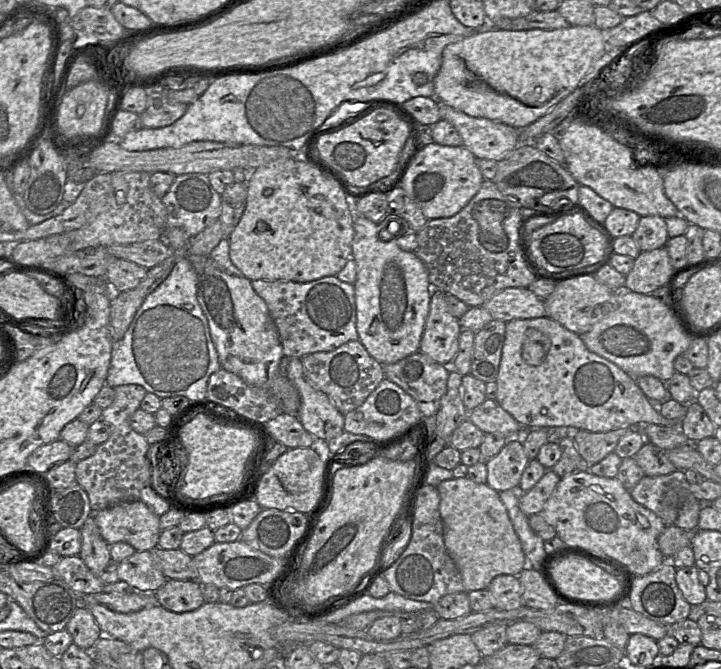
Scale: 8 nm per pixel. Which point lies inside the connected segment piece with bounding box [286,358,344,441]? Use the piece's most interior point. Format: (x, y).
(317, 414)

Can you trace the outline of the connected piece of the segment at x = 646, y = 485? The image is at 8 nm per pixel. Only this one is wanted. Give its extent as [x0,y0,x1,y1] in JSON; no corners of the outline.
[630,470,690,526]

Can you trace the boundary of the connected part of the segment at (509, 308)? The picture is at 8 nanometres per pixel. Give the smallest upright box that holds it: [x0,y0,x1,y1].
[483,288,546,323]

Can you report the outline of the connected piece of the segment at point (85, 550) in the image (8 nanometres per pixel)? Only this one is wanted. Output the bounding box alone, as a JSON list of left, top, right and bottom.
[79,513,111,575]

